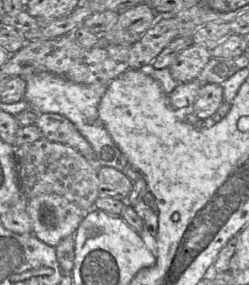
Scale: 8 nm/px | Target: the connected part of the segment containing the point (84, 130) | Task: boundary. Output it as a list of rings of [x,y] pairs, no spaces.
[[[37,73],[27,77],[24,100],[38,114],[57,113],[66,117],[91,145],[95,158],[102,167],[111,167],[125,174],[133,183],[141,174],[120,151],[98,117],[98,105],[103,97],[106,84],[77,84],[51,73]]]

